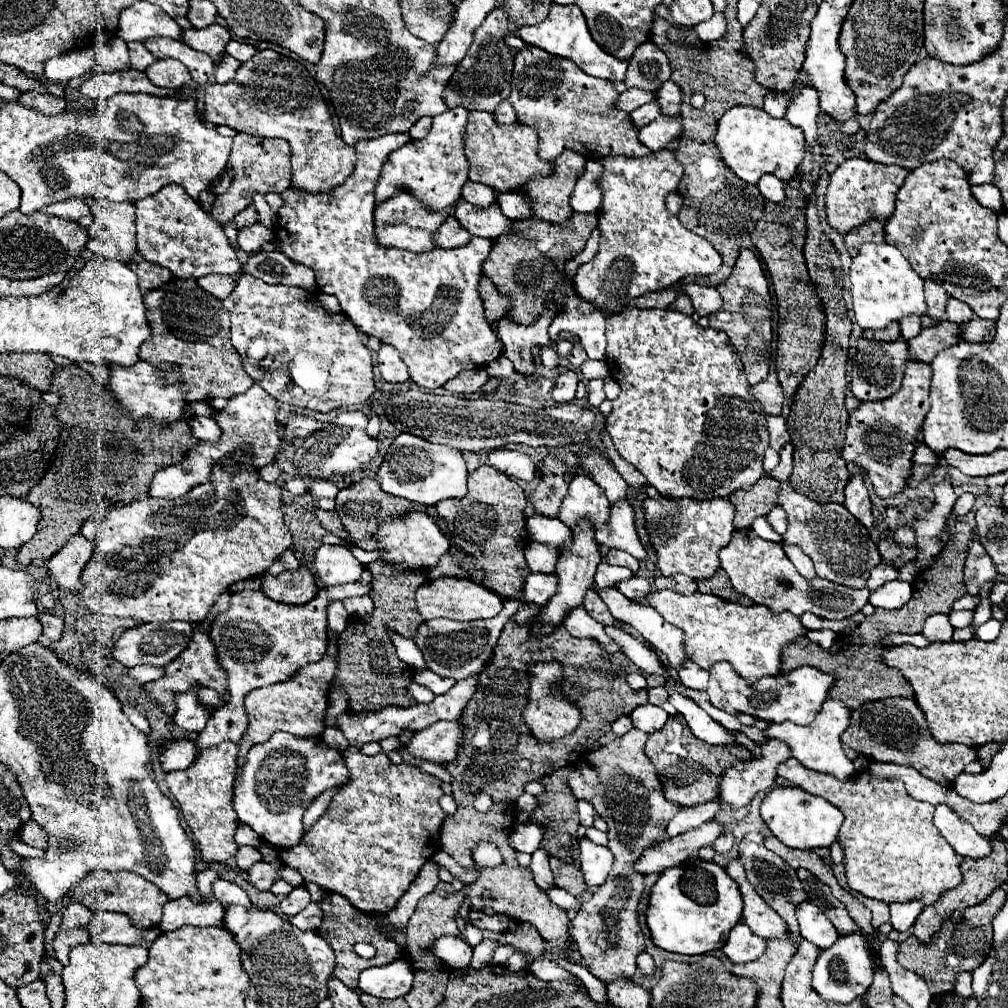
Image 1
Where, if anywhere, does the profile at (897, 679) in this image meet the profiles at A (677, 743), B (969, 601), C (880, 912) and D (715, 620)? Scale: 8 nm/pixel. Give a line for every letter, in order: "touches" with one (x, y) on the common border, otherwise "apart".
A: apart
B: touches (957, 599)
C: apart
D: touches (784, 647)

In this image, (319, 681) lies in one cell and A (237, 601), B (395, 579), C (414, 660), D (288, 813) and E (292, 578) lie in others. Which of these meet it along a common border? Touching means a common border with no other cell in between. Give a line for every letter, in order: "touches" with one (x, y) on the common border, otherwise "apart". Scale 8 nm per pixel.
A: touches (269, 685)
B: touches (336, 670)
C: apart
D: touches (268, 739)
E: apart

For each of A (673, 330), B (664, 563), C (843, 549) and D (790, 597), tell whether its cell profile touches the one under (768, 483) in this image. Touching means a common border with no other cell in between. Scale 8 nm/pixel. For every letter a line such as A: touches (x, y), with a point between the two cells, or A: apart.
A: touches (746, 488)
B: touches (735, 513)
C: touches (780, 486)
D: touches (743, 527)

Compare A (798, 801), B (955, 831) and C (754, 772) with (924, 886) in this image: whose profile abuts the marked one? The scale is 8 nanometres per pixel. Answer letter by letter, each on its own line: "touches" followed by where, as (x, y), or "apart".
A: touches (828, 801)
B: touches (942, 835)
C: touches (781, 763)

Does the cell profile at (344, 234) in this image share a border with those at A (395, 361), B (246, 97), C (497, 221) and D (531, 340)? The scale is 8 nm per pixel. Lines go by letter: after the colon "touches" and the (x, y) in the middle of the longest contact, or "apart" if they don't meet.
A: touches (400, 356)
B: touches (335, 187)
C: touches (483, 237)
D: touches (499, 338)

